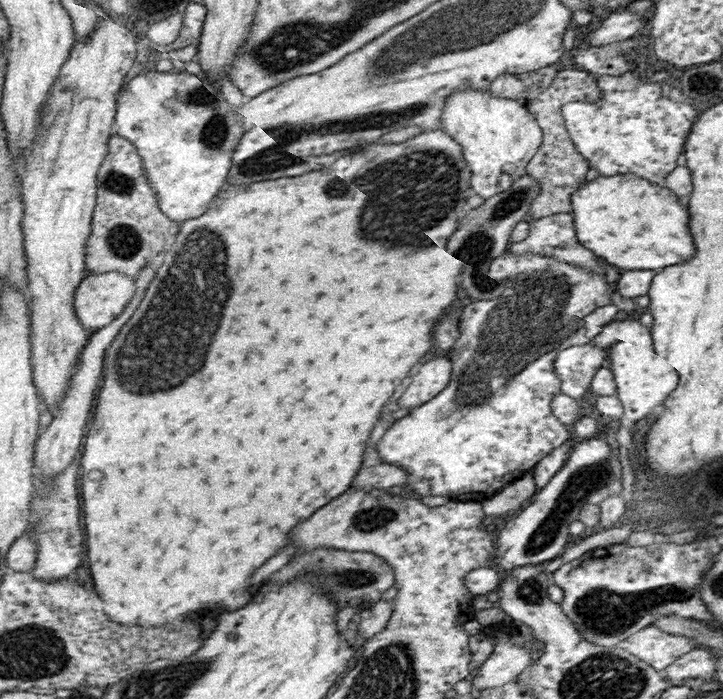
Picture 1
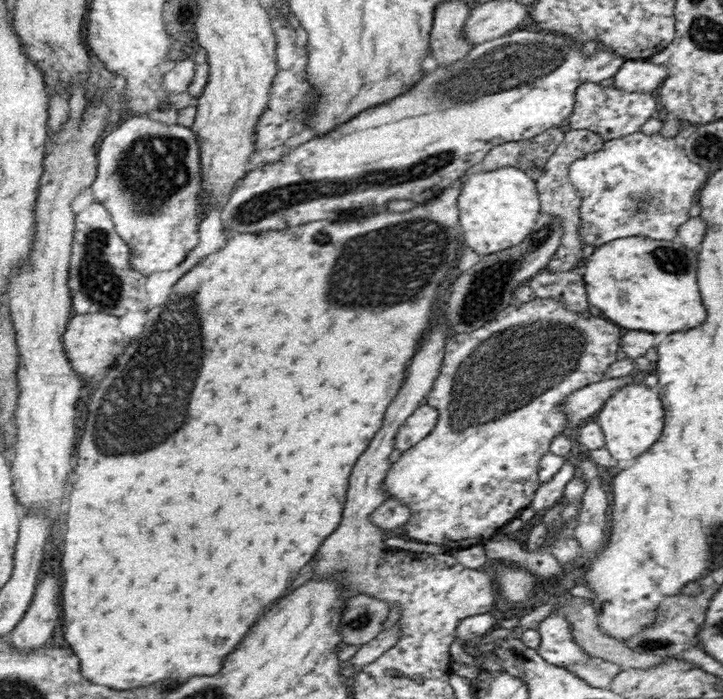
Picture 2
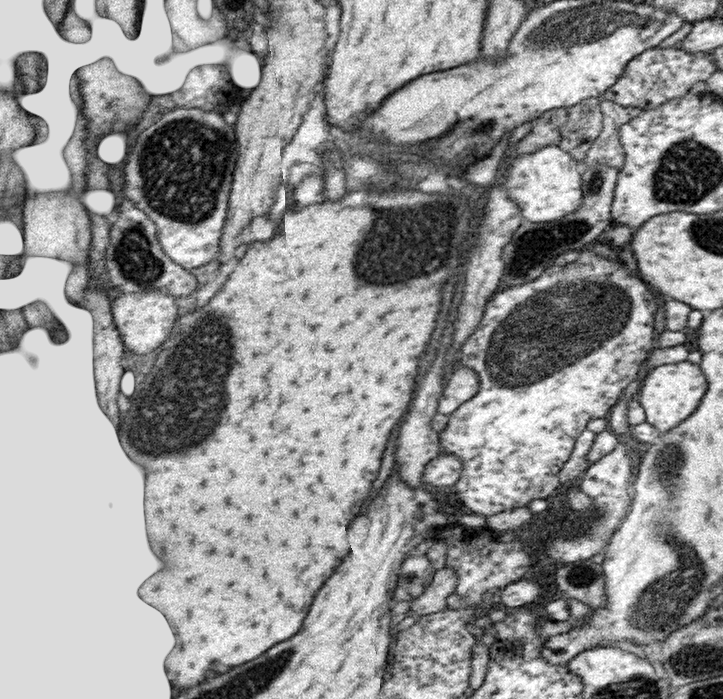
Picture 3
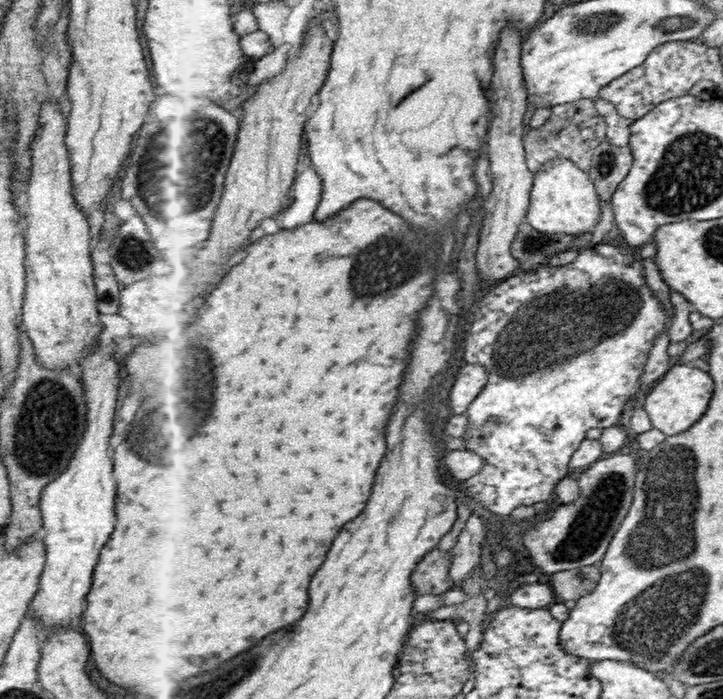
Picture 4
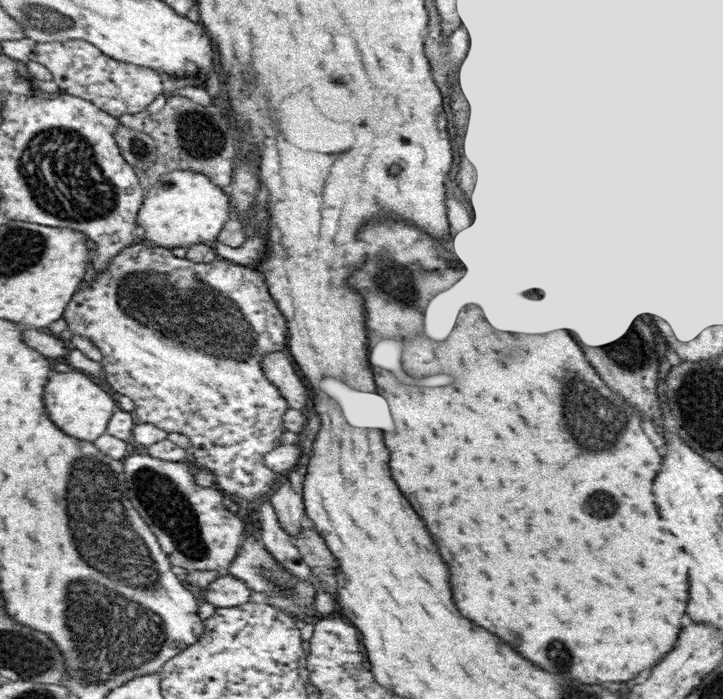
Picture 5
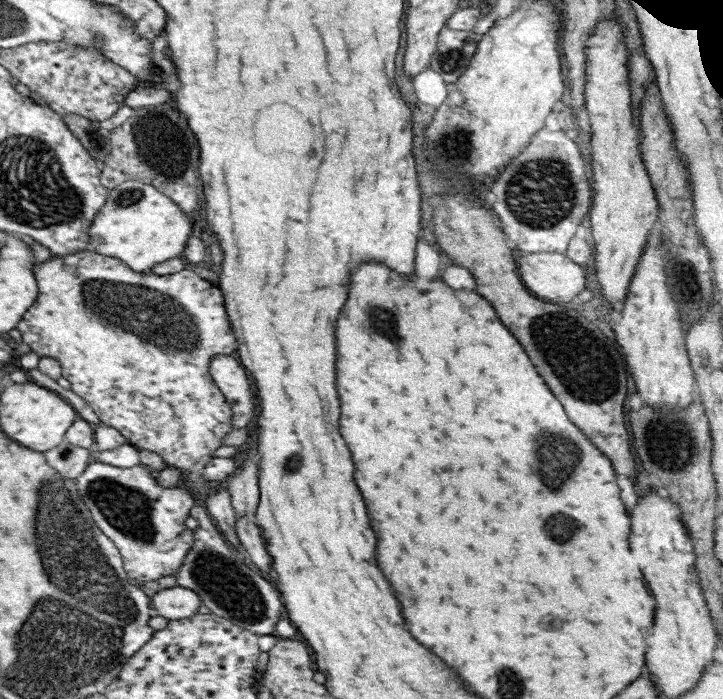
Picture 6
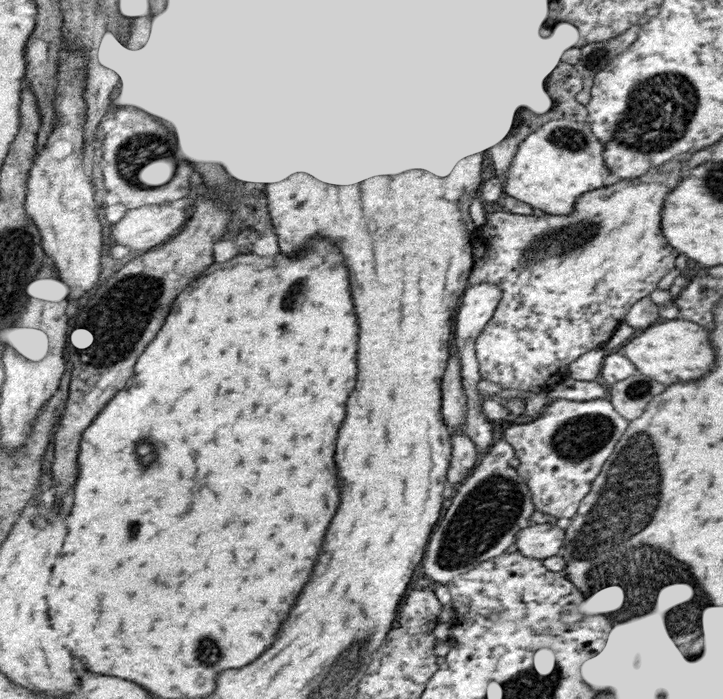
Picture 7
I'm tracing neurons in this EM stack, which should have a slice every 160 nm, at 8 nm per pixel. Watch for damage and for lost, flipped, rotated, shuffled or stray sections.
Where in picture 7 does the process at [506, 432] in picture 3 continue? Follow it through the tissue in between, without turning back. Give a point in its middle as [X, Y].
[568, 282]

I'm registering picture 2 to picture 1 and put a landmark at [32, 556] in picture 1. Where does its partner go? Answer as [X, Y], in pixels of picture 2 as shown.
[13, 606]

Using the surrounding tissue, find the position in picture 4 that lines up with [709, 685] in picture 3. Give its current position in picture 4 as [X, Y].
[712, 688]

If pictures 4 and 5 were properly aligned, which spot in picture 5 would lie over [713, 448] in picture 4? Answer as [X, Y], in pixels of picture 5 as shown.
[50, 451]

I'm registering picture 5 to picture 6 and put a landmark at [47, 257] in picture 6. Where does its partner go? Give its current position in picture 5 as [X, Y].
[82, 250]

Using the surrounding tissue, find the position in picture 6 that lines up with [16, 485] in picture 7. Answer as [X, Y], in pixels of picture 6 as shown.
[686, 518]

